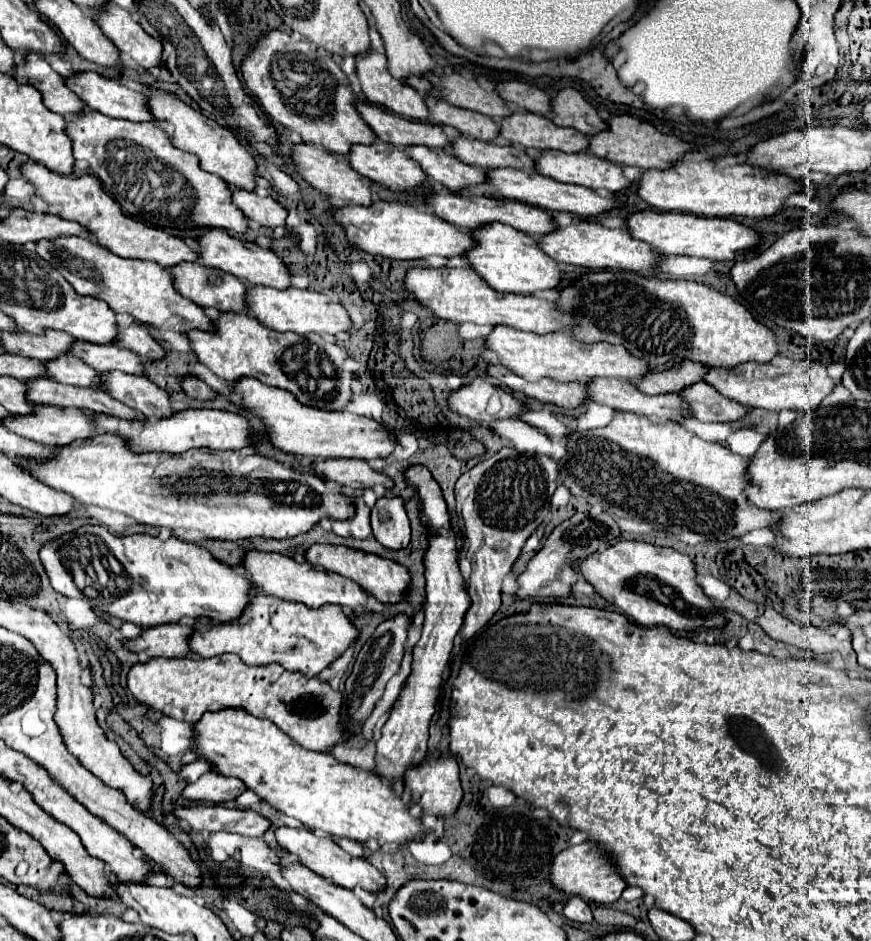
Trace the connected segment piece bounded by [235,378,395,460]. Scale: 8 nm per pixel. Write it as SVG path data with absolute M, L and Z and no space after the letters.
M243 378L235 384L243 394L243 408L259 416L269 428L269 440L289 454L309 456L309 458L387 458L395 450L395 442L389 436L385 424L357 416L351 412L325 412L317 408L303 406L293 394L281 388L265 386L259 380Z

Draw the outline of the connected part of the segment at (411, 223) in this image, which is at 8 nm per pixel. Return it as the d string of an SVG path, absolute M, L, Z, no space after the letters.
M373 202L371 206L345 206L335 210L335 220L345 228L347 240L369 254L379 254L395 260L417 260L427 256L465 256L475 248L475 238L469 232L441 220L439 216L417 210L399 202Z

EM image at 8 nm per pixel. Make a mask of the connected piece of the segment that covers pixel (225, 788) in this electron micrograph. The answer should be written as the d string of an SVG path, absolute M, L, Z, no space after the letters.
M207 772L197 782L189 782L183 796L197 802L223 804L235 800L245 790L247 790L245 784L241 784L241 780L237 780L235 776L221 776L219 772Z

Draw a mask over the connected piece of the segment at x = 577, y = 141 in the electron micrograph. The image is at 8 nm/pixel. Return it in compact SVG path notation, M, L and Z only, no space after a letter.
M513 112L513 116L503 118L501 122L501 136L505 136L509 142L535 148L535 150L561 150L561 152L585 152L589 148L589 136L573 130L553 124L549 118L531 114L531 112Z

